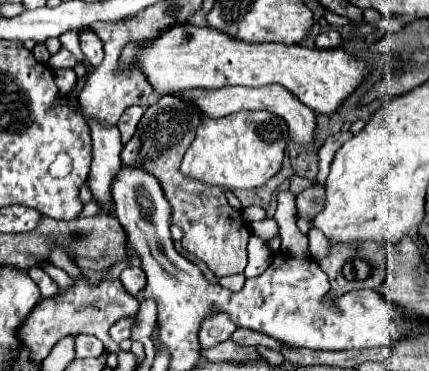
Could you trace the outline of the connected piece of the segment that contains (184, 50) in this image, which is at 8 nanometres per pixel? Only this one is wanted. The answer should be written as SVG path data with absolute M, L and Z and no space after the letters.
M182 24L174 26L168 32L164 32L160 38L152 42L152 46L144 48L138 44L130 44L122 52L122 64L138 64L142 72L148 76L150 84L158 94L168 94L176 90L188 90L188 88L224 88L224 86L266 86L266 84L278 84L286 90L290 90L302 104L310 106L316 114L332 114L338 110L338 106L360 86L364 76L368 74L370 64L364 60L354 60L350 54L346 54L342 48L338 50L310 50L304 46L286 46L286 44L252 44L242 42L240 38L230 38L228 34L222 34L214 28L196 28L194 24Z

